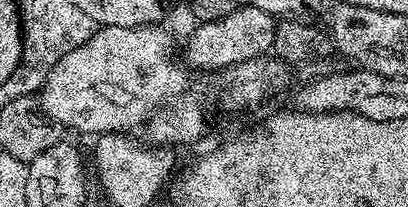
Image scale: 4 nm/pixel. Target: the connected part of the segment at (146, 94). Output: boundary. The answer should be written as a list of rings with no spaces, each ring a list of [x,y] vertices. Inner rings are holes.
[[[164,26],[152,27],[101,27],[79,49],[71,49],[63,61],[59,61],[49,70],[49,75],[41,84],[39,106],[48,119],[52,119],[58,128],[70,127],[73,131],[82,131],[85,135],[96,137],[110,133],[125,133],[129,127],[140,128],[150,118],[172,104],[178,97],[184,96],[186,68],[173,60],[173,43],[164,31]]]

